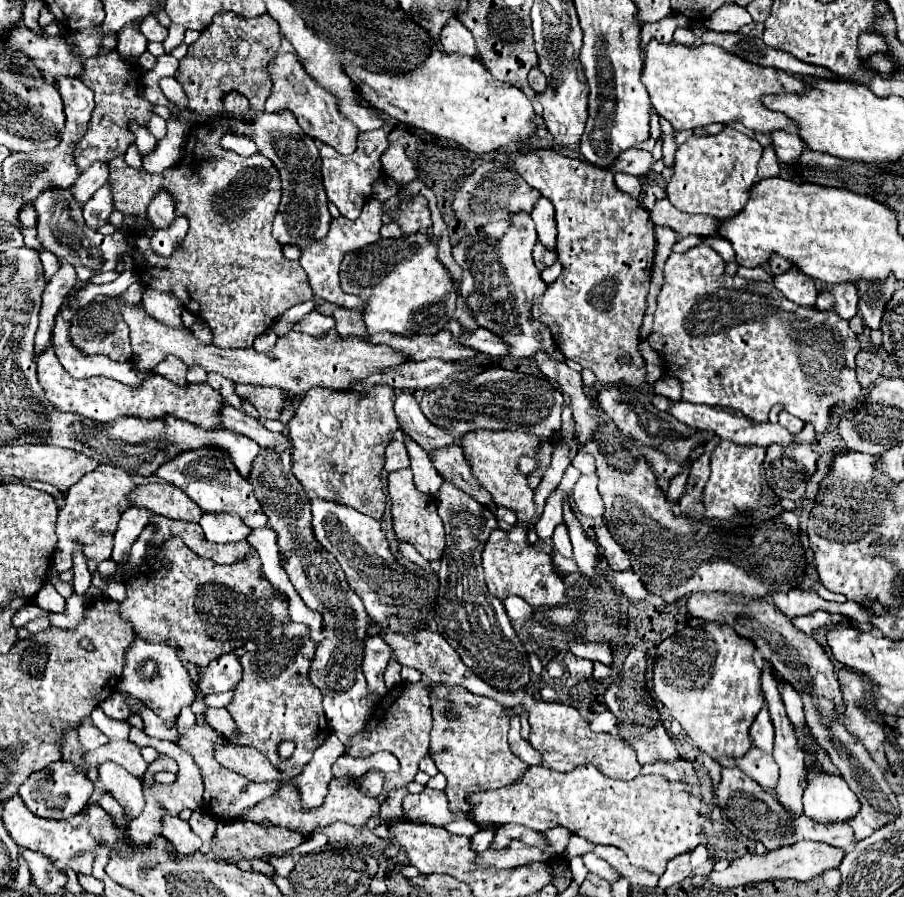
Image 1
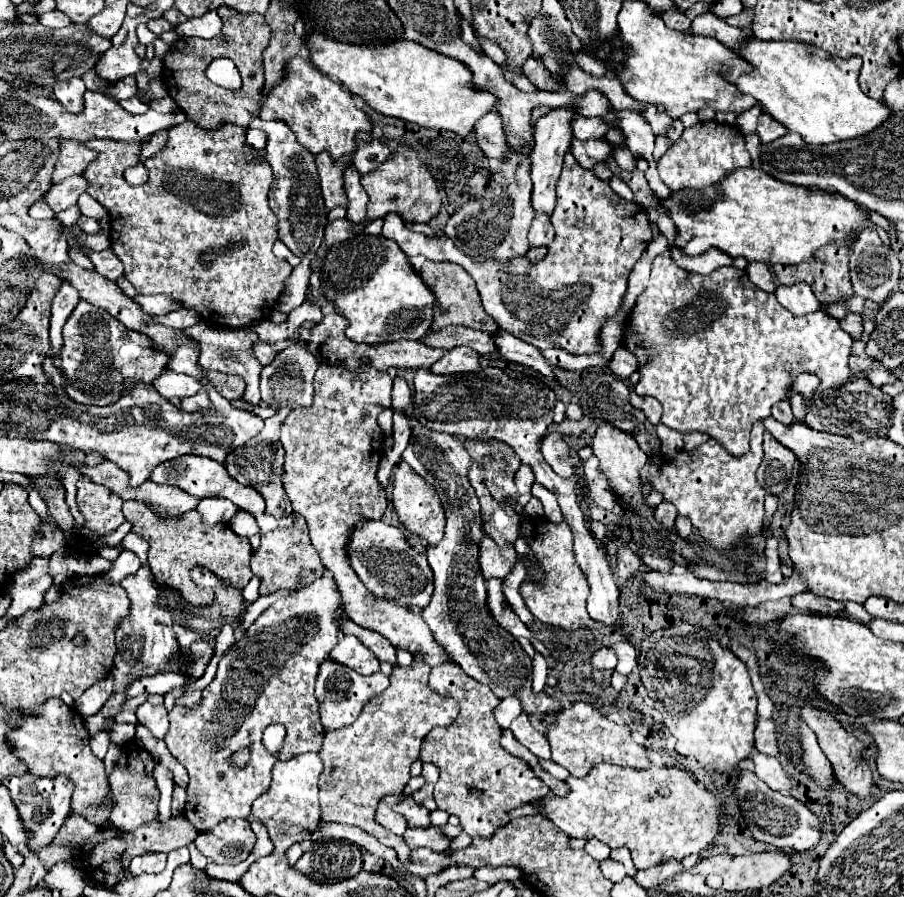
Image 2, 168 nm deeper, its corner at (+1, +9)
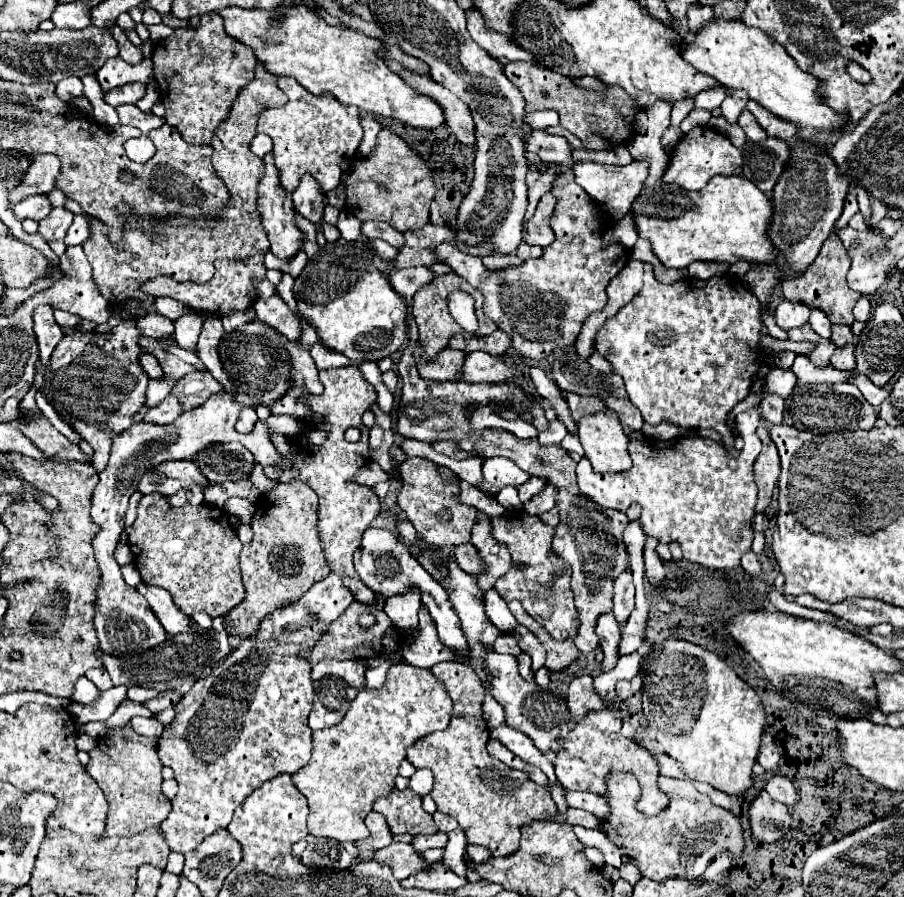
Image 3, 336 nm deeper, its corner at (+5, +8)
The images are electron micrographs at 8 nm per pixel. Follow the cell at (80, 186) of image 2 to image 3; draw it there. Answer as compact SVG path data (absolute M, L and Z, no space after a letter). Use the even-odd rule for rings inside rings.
M29 196L25 200L21 200L15 208L15 218L17 220L25 220L25 218L31 218L35 222L43 220L49 212L51 212L51 206L49 206L49 200L47 196Z

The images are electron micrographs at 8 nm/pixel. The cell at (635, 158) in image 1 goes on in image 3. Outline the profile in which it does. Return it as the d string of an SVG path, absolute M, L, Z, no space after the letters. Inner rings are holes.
M531 130L523 136L525 148L529 154L535 154L545 166L547 164L561 164L573 166L571 160L571 146L561 136L551 136L543 130Z

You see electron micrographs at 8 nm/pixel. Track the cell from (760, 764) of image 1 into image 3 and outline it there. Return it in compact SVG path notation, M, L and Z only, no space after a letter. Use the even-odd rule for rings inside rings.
M779 774L771 776L767 780L767 784L765 784L765 790L771 794L773 800L785 804L787 808L791 808L791 806L797 804L797 790L791 784L791 780L787 780L785 776L779 776Z

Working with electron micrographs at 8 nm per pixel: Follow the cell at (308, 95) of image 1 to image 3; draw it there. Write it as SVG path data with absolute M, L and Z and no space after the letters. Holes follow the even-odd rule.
M281 78L281 80L277 80L277 86L287 94L289 102L281 108L263 108L259 114L259 120L257 120L257 130L267 134L273 140L271 154L273 154L275 166L279 170L279 182L281 182L283 190L295 192L301 176L311 174L319 182L321 192L329 194L333 188L339 186L343 170L349 166L349 162L353 160L353 156L357 152L357 146L361 144L363 132L361 132L359 118L351 118L347 114L347 108L343 104L337 104L337 100L333 100L333 96L315 96L297 84L295 80Z

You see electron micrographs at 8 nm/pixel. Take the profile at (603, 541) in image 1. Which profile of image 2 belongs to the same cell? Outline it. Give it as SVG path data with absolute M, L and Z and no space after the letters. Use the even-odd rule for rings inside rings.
M619 545L615 557L617 557L617 575L621 579L621 581L617 581L617 585L621 587L629 577L633 577L633 573L639 571L641 561L627 545Z

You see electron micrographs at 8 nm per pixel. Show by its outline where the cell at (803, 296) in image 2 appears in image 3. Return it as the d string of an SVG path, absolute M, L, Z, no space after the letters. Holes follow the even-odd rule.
M783 300L775 308L773 316L775 316L775 322L779 328L793 330L793 328L799 328L809 322L809 308L805 308L805 304L791 304L789 300Z

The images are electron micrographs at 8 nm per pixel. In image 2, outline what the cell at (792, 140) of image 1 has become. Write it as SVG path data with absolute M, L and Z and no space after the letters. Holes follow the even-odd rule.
M761 113L759 125L757 125L757 135L759 135L761 143L771 143L771 141L783 137L785 133L787 133L787 127L783 123L773 119L769 113Z

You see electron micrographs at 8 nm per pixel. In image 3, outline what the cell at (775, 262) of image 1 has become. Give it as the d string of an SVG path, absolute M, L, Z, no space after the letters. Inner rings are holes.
M831 234L823 248L821 248L821 254L813 260L813 264L809 264L809 268L805 270L805 274L801 274L799 278L793 278L793 280L785 280L785 284L781 284L781 292L787 300L791 302L803 302L805 306L809 308L819 308L823 310L831 324L853 324L853 306L855 302L859 300L859 292L853 292L849 286L847 286L847 280L845 280L845 274L851 266L851 258L847 256L847 250L845 246L841 244L841 240Z

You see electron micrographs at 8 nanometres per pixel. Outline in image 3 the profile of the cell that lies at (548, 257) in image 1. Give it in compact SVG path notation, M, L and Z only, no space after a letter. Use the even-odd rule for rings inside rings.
M551 192L543 194L539 204L537 204L537 210L535 210L535 216L529 220L525 232L523 232L523 242L527 244L537 244L537 246L549 246L553 240L555 240L555 234L553 234L553 228L549 224L549 218L553 214L553 208L555 208L557 200Z

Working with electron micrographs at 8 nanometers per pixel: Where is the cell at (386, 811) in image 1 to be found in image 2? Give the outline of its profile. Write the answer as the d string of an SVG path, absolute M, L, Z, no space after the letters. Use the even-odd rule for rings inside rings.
M387 795L381 799L381 803L377 807L377 821L397 835L403 835L403 831L407 829L407 819L403 819L403 815L399 815L391 809L393 805L397 805L401 801L403 801L403 795Z

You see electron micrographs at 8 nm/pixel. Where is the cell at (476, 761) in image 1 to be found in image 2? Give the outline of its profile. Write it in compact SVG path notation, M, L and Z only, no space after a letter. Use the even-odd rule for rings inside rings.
M449 663L431 669L429 687L441 697L459 703L457 719L447 727L435 727L421 745L421 761L431 761L441 769L439 781L435 783L435 803L441 811L457 815L467 835L491 835L499 825L509 821L509 809L547 795L549 787L541 785L541 779L527 761L501 747L503 729L495 721L495 707L501 699L487 685L471 679L459 665ZM471 787L481 789L483 799L471 797L467 791Z

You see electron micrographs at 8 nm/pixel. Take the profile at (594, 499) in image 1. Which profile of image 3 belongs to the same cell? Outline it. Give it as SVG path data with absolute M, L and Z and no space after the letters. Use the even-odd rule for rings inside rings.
M745 410L737 414L737 432L743 436L745 446L737 456L729 456L725 448L713 438L703 436L677 436L671 440L651 440L651 438L631 438L629 454L633 466L627 472L617 474L597 474L587 458L577 464L577 486L579 490L601 504L603 508L613 508L625 512L633 502L641 506L641 526L647 536L657 538L661 544L677 542L681 546L683 558L711 568L711 570L733 570L739 566L741 556L751 550L753 540L753 516L757 502L757 486L753 482L753 462L761 452L761 442L755 434L759 426L759 410Z

